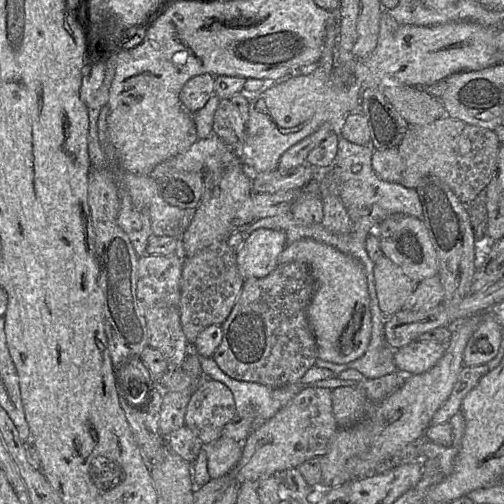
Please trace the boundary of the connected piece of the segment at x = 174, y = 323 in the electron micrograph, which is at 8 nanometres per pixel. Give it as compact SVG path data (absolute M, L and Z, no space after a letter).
M180 253L170 256L143 255L138 257L137 303L144 316L148 331L148 346L159 350L168 369L176 370L186 356L194 352L180 321L180 288L185 258Z

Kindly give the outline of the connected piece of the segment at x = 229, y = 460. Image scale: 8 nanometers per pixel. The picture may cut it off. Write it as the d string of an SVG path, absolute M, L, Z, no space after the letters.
M220 436L218 439L204 444L207 455L207 469L211 479L229 473L239 462L243 452L243 442Z

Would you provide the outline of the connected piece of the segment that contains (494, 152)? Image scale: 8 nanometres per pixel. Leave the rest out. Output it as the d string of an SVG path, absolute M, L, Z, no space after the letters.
M444 116L426 125L409 126L398 146L404 161L400 184L415 189L425 176L436 176L456 194L464 204L471 204L490 183L496 170L501 143L494 130L467 124Z

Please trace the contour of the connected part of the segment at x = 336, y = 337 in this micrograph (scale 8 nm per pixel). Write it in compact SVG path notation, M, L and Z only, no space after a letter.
M305 238L288 243L279 255L279 265L291 262L307 264L315 278L316 287L307 307L307 318L316 340L318 359L336 364L347 364L359 359L367 350L372 332L372 316L367 277L360 261L342 253L333 246Z

